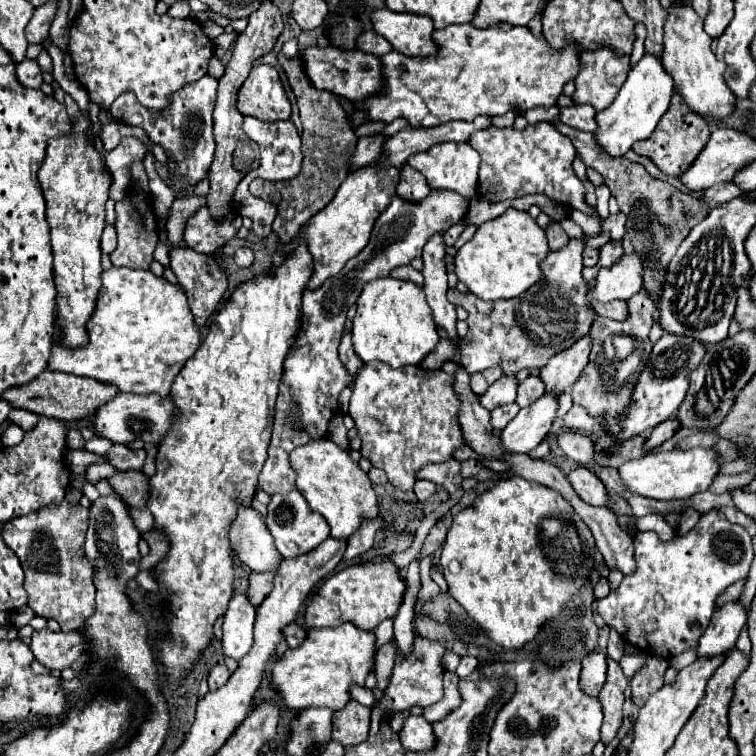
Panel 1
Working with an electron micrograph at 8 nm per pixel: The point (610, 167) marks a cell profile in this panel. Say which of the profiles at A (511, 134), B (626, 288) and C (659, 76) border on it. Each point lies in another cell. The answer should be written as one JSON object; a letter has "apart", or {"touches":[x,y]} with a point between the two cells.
{"A":{"touches":[566,135]},"B":{"touches":[643,266]},"C":{"touches":[602,150]}}

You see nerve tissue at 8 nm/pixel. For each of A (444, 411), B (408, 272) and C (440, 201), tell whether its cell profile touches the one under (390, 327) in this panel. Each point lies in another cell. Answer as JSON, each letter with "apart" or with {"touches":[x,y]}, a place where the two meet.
{"A":{"touches":[391,365]},"B":{"touches":[407,280]},"C":{"touches":[366,283]}}

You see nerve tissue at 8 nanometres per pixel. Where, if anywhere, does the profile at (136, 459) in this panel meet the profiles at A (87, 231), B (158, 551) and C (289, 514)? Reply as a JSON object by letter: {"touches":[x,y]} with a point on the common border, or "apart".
{"A":"apart","B":"apart","C":"apart"}

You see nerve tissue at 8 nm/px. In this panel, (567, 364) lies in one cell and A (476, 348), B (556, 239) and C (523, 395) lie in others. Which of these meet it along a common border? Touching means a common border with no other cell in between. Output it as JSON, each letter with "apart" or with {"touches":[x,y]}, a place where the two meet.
{"A":{"touches":[562,350]},"B":"apart","C":{"touches":[542,383]}}

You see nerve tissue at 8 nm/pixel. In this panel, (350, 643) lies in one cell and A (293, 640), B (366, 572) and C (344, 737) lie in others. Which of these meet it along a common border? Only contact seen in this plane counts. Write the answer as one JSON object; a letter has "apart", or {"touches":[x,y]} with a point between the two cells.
{"A":{"touches":[302,641]},"B":{"touches":[340,625]},"C":{"touches":[342,707]}}

